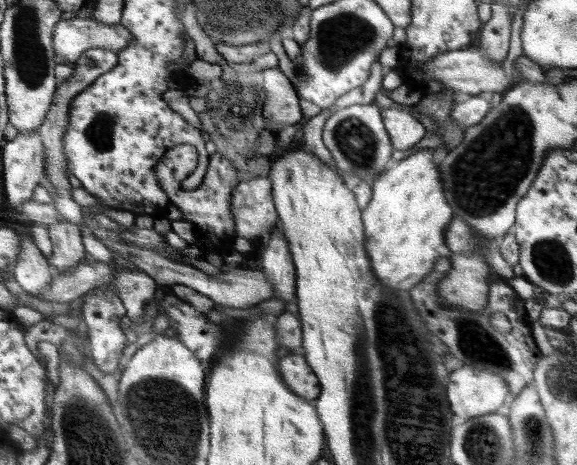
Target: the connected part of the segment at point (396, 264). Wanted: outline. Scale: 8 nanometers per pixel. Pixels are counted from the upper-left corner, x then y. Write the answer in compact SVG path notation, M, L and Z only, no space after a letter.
M432 148L422 149L401 160L400 163L387 167L386 171L371 184L372 199L364 209L361 209L365 249L368 250L370 265L377 281L392 291L409 291L433 271L439 257L449 258L452 253L445 244L444 232L450 220L456 215L444 194L444 179L441 179L440 165L434 163L433 154Z

